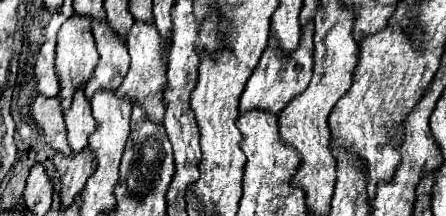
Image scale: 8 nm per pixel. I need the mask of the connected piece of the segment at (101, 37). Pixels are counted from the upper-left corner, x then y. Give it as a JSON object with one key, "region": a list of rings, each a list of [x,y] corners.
{"region":[[[106,22],[92,24],[92,34],[96,38],[100,62],[96,66],[92,80],[84,88],[84,96],[88,100],[92,100],[92,96],[98,90],[116,90],[122,84],[128,72],[128,64],[130,64],[126,44],[120,42],[120,38],[108,28]]]}

